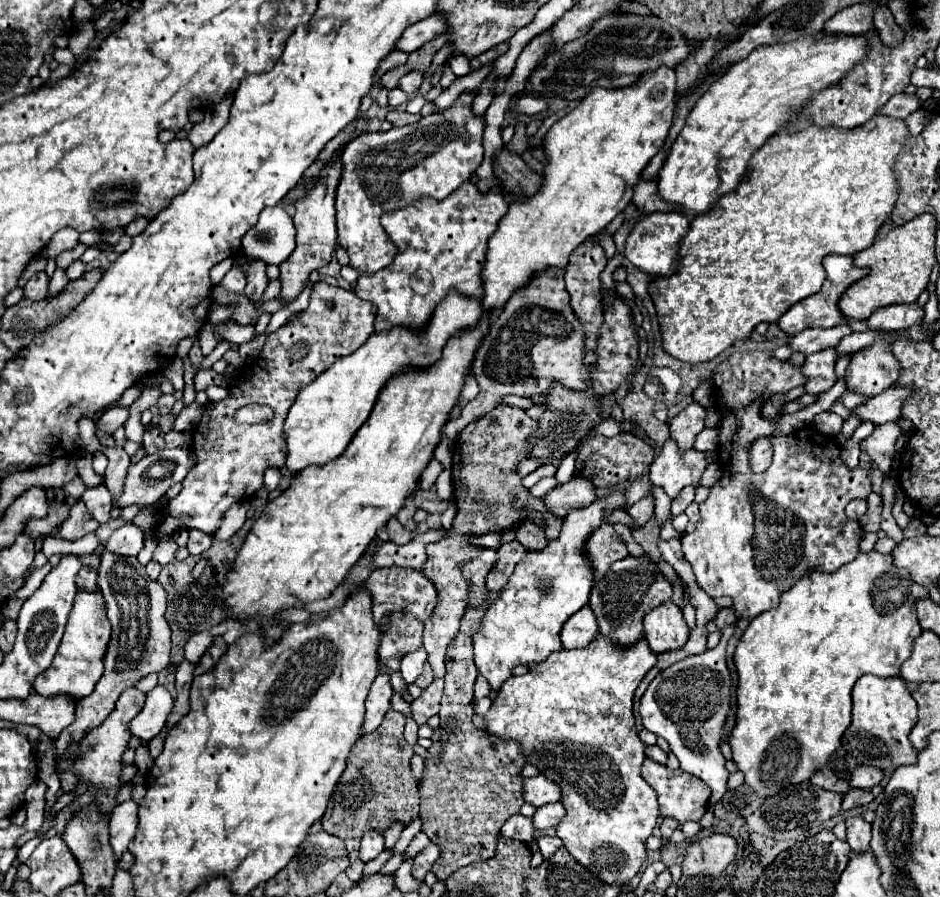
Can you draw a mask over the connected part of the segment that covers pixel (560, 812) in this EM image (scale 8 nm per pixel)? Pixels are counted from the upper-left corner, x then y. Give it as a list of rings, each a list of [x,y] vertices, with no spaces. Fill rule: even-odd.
[[[561,801],[557,803],[549,803],[545,807],[539,807],[537,813],[533,815],[533,825],[537,829],[549,829],[549,827],[557,827],[557,823],[565,817],[565,807]]]

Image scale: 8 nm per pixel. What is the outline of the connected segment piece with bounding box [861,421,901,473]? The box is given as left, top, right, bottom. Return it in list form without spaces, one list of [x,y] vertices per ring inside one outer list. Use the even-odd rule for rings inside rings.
[[[895,421],[877,425],[875,431],[865,441],[861,441],[861,451],[865,451],[879,465],[883,473],[887,473],[893,463],[895,441],[899,435],[901,435],[901,429]]]

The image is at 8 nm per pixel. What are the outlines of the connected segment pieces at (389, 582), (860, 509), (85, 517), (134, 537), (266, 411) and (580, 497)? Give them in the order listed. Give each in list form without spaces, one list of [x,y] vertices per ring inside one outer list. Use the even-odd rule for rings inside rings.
[[[381,567],[371,573],[365,583],[367,591],[373,595],[373,617],[375,623],[383,629],[383,639],[379,647],[379,659],[385,667],[397,671],[399,661],[421,647],[421,633],[425,619],[433,613],[437,603],[437,589],[423,573],[415,573],[415,569],[401,567]]]
[[[853,499],[853,501],[847,505],[847,509],[845,509],[847,517],[853,519],[853,521],[859,521],[865,511],[867,511],[867,501],[865,501],[865,499]]]
[[[79,499],[71,511],[69,511],[69,517],[61,523],[59,527],[59,537],[61,539],[67,539],[67,541],[75,541],[87,533],[93,533],[95,529],[99,527],[99,523],[89,515],[83,499]]]
[[[125,523],[111,535],[105,549],[119,555],[137,555],[143,549],[143,541],[145,541],[143,531],[133,523]]]
[[[245,405],[235,411],[235,423],[247,425],[247,423],[261,423],[267,421],[273,415],[273,411],[265,405]]]
[[[573,477],[569,483],[559,485],[557,489],[543,497],[547,509],[557,517],[565,517],[571,509],[581,509],[587,503],[593,503],[595,499],[597,499],[595,485],[589,483],[589,479],[577,477]]]

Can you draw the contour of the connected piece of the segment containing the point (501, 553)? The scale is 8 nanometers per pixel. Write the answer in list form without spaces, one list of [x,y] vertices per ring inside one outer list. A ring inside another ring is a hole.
[[[519,541],[505,543],[497,549],[497,561],[495,561],[493,569],[513,569],[515,563],[519,559],[523,559],[525,555],[527,555],[527,549]]]

